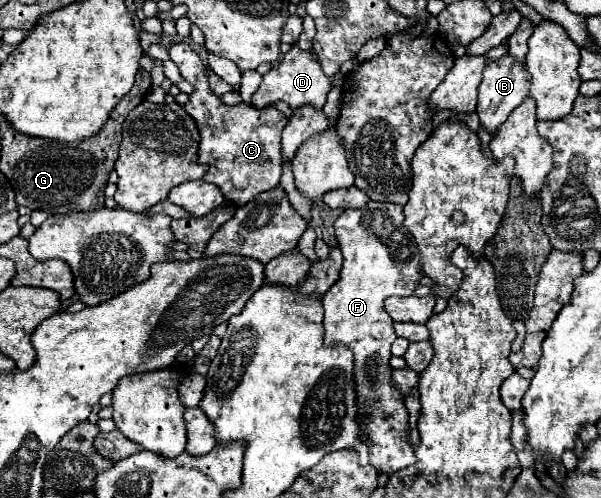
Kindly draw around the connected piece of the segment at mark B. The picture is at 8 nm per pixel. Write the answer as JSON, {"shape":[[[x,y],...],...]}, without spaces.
{"shape":[[[512,55],[488,63],[484,69],[482,85],[478,89],[478,107],[476,107],[482,127],[486,127],[494,135],[494,131],[508,119],[512,109],[516,109],[528,97],[528,89],[530,89],[530,73],[526,71],[526,63],[516,61]]]}

